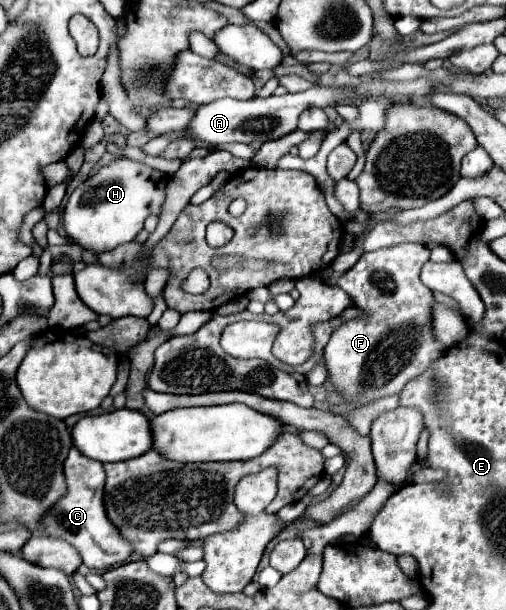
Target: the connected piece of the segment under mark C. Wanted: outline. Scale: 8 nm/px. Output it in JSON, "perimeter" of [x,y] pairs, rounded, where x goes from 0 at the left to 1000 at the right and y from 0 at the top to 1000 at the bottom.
{"perimeter":[[[148,734],[136,738],[136,748],[125,761],[128,774],[128,790],[132,790],[132,807],[121,813],[105,833],[97,833],[77,856],[73,872],[105,882],[121,882],[136,889],[164,915],[164,925],[180,934],[208,934],[223,931],[227,925],[243,925],[255,915],[255,892],[223,872],[223,859],[208,852],[208,836],[200,826],[204,813],[204,793],[208,793],[208,774],[204,761],[192,754],[176,754],[160,748]]]}

